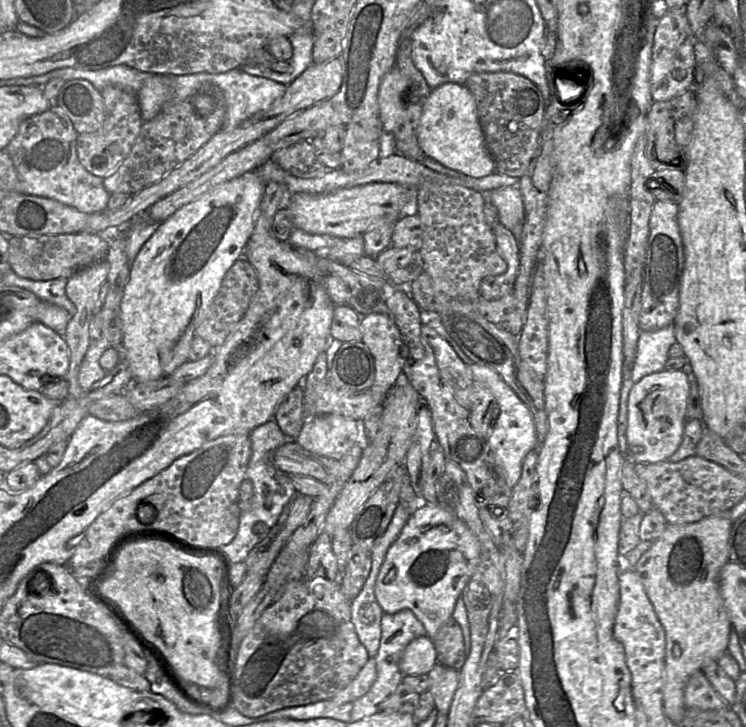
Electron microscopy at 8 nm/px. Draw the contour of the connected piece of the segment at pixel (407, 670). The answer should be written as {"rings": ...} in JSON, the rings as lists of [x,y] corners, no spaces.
{"rings":[[[423,635],[407,645],[400,661],[400,668],[404,675],[429,674],[436,663],[434,641]]]}

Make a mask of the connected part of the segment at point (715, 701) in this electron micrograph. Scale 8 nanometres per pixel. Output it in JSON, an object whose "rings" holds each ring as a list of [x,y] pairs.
{"rings":[[[702,670],[695,672],[684,690],[686,708],[719,710],[730,706],[713,688]]]}

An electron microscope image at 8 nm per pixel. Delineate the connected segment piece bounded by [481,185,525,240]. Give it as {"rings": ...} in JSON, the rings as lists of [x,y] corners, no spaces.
{"rings":[[[509,185],[481,193],[488,203],[491,203],[497,208],[498,221],[509,229],[519,240],[521,230],[518,225],[523,225],[525,218],[524,202],[520,188],[515,185]]]}

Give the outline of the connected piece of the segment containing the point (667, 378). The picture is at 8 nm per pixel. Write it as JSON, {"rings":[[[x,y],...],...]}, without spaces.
{"rings":[[[663,370],[644,376],[629,393],[625,461],[653,464],[666,461],[679,448],[687,421],[690,376],[682,370]]]}

